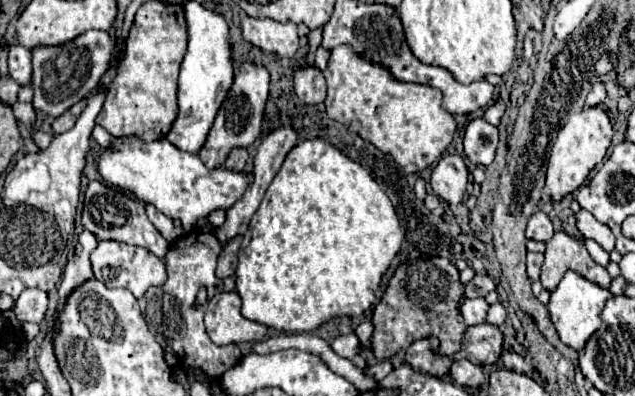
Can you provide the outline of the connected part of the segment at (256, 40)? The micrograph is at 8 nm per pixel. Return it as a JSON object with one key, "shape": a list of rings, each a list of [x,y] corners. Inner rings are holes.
{"shape":[[[245,17],[241,21],[243,37],[259,47],[261,51],[275,53],[279,57],[293,57],[299,49],[297,25],[295,23],[279,23],[273,19],[253,19]]]}

